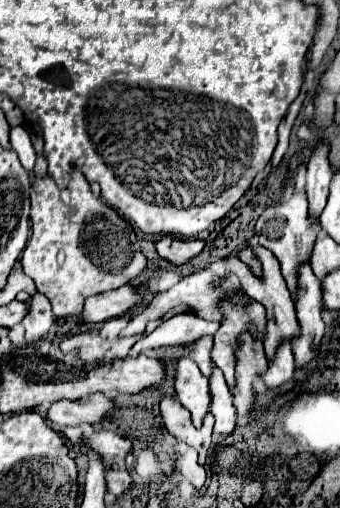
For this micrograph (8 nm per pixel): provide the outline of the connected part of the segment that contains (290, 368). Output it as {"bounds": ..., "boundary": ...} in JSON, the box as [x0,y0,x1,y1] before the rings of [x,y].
{"bounds":[262,343,296,389],"boundary":[[[284,343],[278,349],[278,355],[274,357],[274,361],[268,363],[268,371],[266,371],[266,375],[262,375],[262,379],[264,379],[264,383],[266,383],[268,389],[278,389],[284,383],[292,381],[294,371],[296,371],[294,353],[290,349],[290,343]]]}

